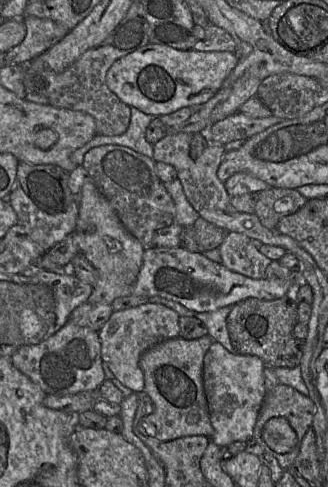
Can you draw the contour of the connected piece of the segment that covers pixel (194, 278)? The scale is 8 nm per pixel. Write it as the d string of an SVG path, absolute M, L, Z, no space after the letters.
M152 247L145 250L143 264L134 283L133 294L159 296L178 302L195 312L213 312L225 306L248 299L274 300L294 293L296 280L252 279L213 262L202 253L191 252L183 247Z

